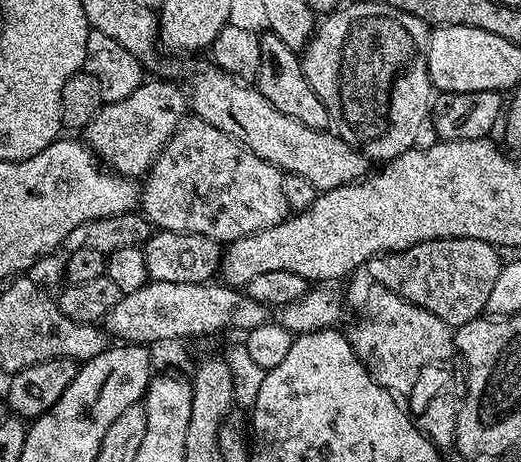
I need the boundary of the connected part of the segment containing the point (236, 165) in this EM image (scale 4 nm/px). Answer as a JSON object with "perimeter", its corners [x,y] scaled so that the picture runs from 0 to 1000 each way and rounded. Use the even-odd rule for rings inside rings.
{"perimeter":[[[359,255],[273,392],[271,459],[299,496],[315,502],[386,506],[422,524],[461,519],[489,502],[516,498],[516,489],[532,489],[551,474],[555,452],[547,437],[543,385],[545,374],[514,346],[493,342],[493,333],[440,299],[440,290],[417,281],[417,273],[380,255]]]}

